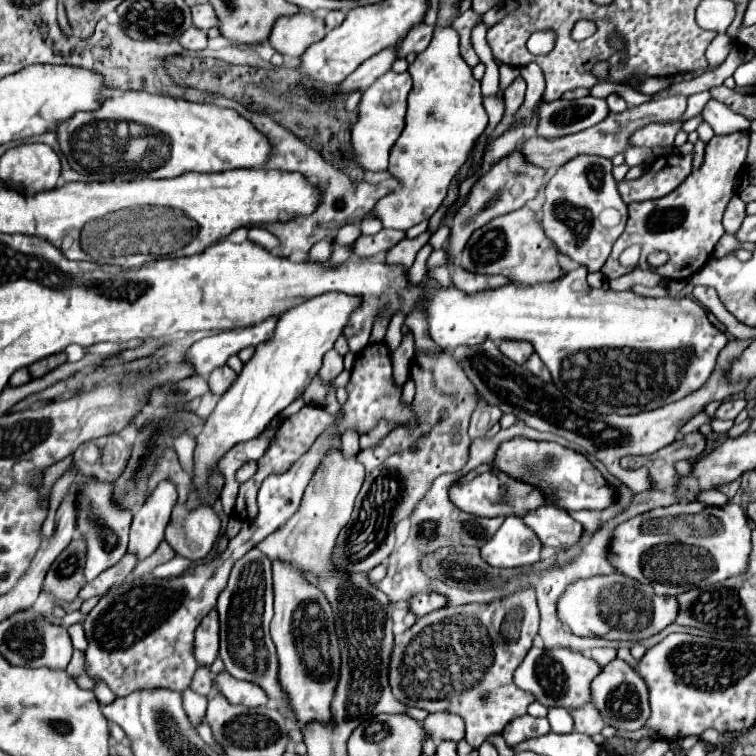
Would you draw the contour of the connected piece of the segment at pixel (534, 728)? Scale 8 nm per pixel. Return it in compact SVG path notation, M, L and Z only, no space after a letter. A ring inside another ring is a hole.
M524 716L524 718L518 718L516 722L510 722L502 736L506 740L508 746L516 746L528 738L536 738L536 736L542 736L542 734L548 734L550 732L550 726L548 726L548 718L534 718L534 716Z

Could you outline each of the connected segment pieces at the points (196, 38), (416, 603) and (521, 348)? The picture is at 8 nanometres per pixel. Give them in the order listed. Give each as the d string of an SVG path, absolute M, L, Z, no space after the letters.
M192 26L180 36L180 44L186 50L204 50L206 48L206 32Z
M418 592L418 594L414 594L414 596L408 600L410 612L412 612L416 618L422 618L422 616L426 616L426 614L430 614L430 612L442 608L444 602L446 602L446 598L440 596L440 594L436 594L436 592L430 592L430 594Z
M504 340L504 342L500 342L500 350L502 350L502 354L506 354L508 358L512 358L514 362L520 362L520 364L524 364L528 360L528 356L534 352L532 344L524 342L524 340Z

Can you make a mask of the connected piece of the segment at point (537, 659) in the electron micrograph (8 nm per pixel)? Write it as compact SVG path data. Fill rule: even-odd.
M530 648L524 662L518 666L514 674L516 686L536 694L536 700L546 708L562 706L562 708L576 708L590 700L588 684L600 672L600 666L592 660L582 656L580 652L572 652L566 648Z

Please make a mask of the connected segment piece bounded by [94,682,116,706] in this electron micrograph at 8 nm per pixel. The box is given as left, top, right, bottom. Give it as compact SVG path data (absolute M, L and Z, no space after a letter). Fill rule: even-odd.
M98 682L96 684L96 698L98 698L98 702L102 704L102 706L106 706L106 704L110 704L116 696L110 692L110 688L106 686L106 684L102 684L102 682Z

